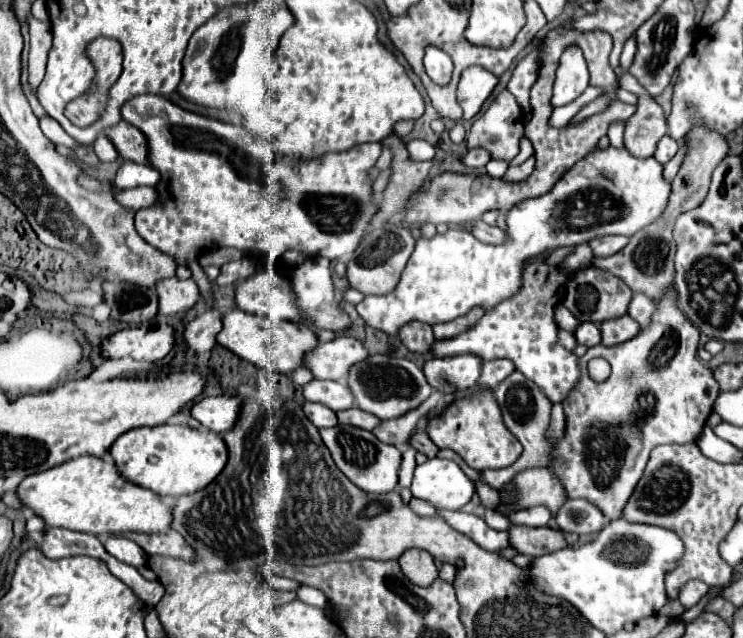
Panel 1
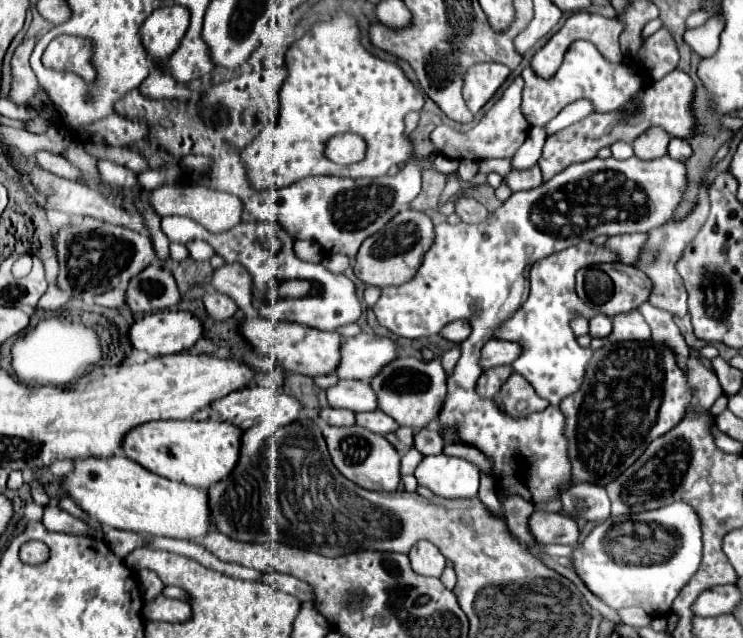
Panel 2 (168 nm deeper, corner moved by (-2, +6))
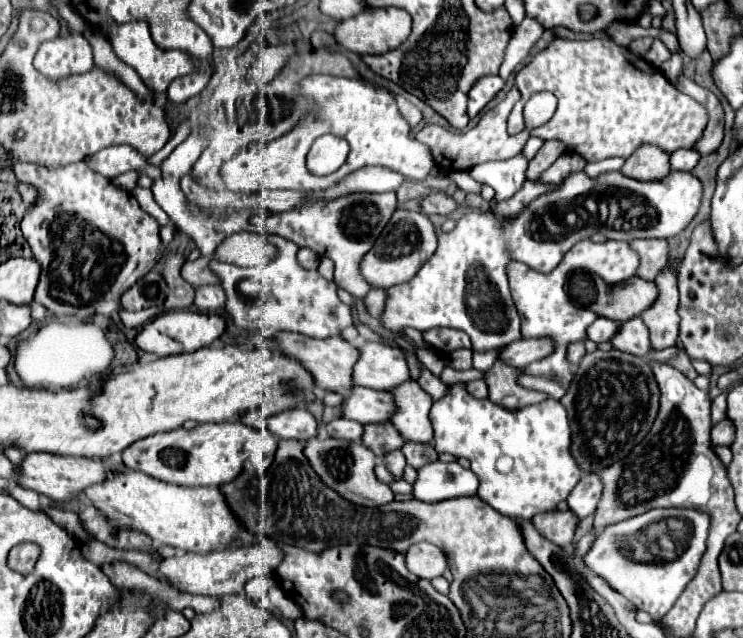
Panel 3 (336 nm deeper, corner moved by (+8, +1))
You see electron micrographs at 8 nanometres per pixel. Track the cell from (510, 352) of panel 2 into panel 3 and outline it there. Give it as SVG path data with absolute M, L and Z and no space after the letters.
M545 336L545 338L523 338L517 340L505 348L501 348L499 360L507 362L509 366L515 368L525 368L535 360L543 360L545 356L553 354L555 350L555 342L553 338Z

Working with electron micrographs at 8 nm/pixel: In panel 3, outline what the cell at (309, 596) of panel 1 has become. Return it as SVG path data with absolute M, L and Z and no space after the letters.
M253 578L243 586L245 594L249 600L253 600L257 606L269 608L269 598L267 598L267 580L265 578Z

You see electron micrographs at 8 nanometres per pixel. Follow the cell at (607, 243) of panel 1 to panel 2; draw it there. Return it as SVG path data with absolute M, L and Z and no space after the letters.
M635 233L635 235L615 235L615 237L609 237L605 247L607 249L615 249L615 253L619 253L619 261L627 263L627 265L633 265L639 257L639 251L645 243L647 235L645 233Z

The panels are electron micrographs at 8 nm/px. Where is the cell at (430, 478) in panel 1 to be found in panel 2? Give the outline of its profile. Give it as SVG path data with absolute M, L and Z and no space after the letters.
M427 455L415 469L421 487L445 499L473 499L479 489L479 469L465 459Z

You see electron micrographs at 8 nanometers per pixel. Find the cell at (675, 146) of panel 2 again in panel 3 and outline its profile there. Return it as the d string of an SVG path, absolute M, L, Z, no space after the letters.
M677 150L671 154L671 168L691 172L699 160L701 160L701 154L697 150Z

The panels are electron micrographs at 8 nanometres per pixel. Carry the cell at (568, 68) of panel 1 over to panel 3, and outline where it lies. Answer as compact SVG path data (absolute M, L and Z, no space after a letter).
M553 40L545 50L541 50L527 66L517 72L515 84L521 92L521 100L515 104L509 116L509 134L519 134L523 124L523 106L525 102L541 90L553 92L559 100L555 116L541 128L531 130L531 136L541 140L559 140L565 144L567 152L575 152L587 162L597 162L605 158L629 158L641 144L653 144L665 152L675 152L679 148L695 148L695 142L701 138L707 126L707 110L687 94L681 94L655 66L647 60L637 58L623 46L617 46L613 40Z

